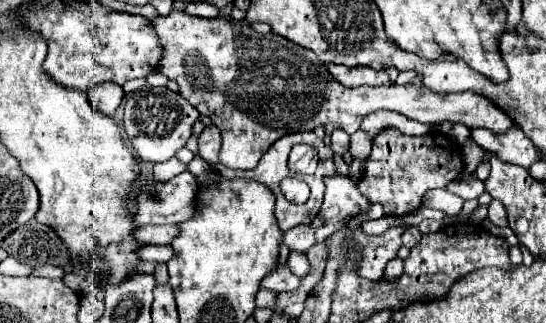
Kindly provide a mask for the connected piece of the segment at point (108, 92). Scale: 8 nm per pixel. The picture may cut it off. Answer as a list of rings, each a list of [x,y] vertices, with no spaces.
[[[98,83],[88,91],[88,99],[90,99],[92,107],[104,115],[112,115],[116,111],[116,107],[120,105],[122,97],[124,97],[122,87],[114,85],[114,83]]]

